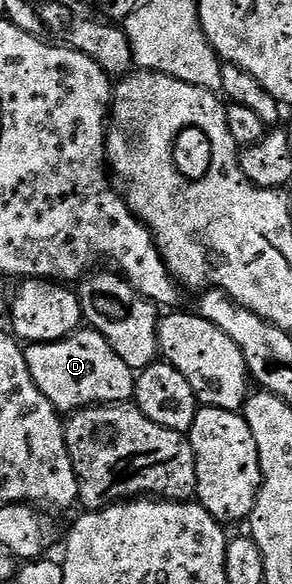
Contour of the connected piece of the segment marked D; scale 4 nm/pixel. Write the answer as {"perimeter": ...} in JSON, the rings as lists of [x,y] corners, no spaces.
{"perimeter":[[[80,329],[74,331],[72,335],[66,335],[64,339],[58,339],[52,343],[27,343],[26,346],[23,347],[23,356],[25,357],[25,365],[29,365],[29,377],[33,377],[37,389],[41,389],[41,393],[45,393],[45,397],[49,397],[49,401],[55,406],[55,410],[60,413],[74,413],[83,410],[85,407],[127,405],[132,402],[135,393],[136,372],[131,371],[129,365],[125,365],[125,361],[121,361],[121,357],[117,357],[117,353],[113,353],[113,349],[109,349],[109,341],[105,341],[105,337],[101,337],[101,333],[90,329]]]}

